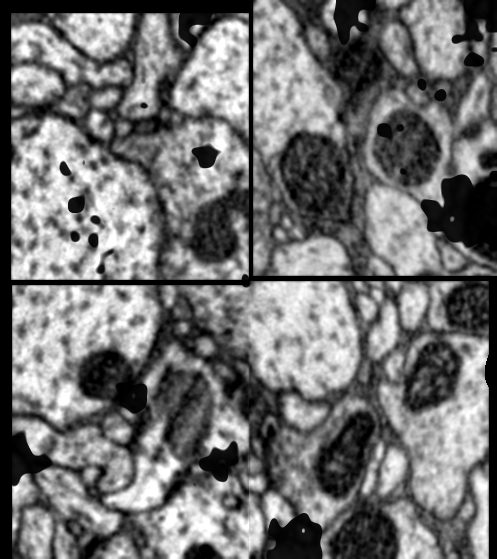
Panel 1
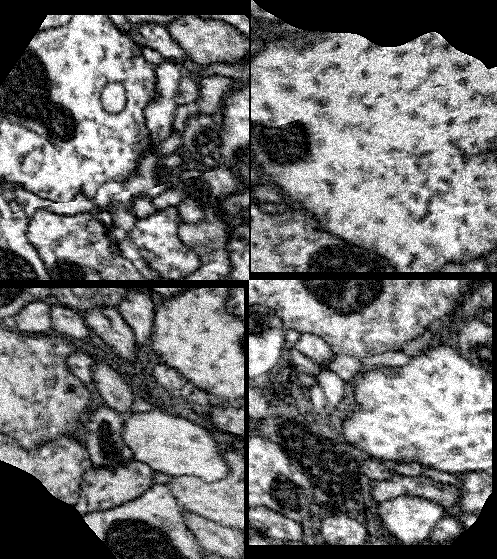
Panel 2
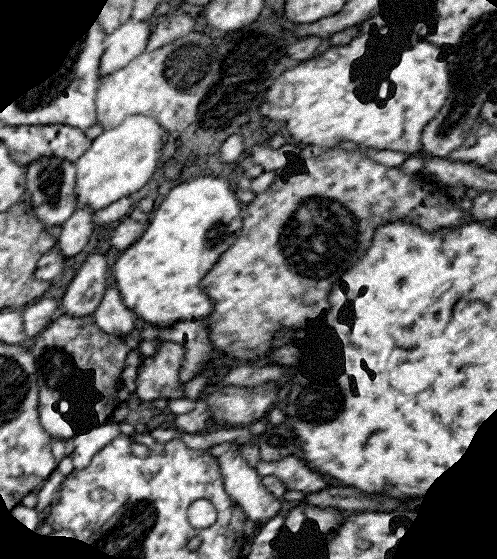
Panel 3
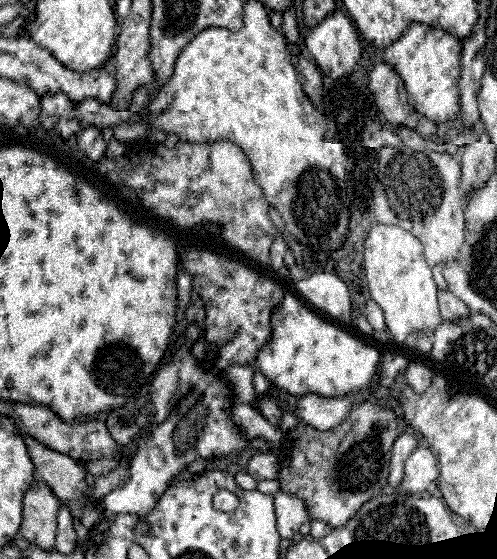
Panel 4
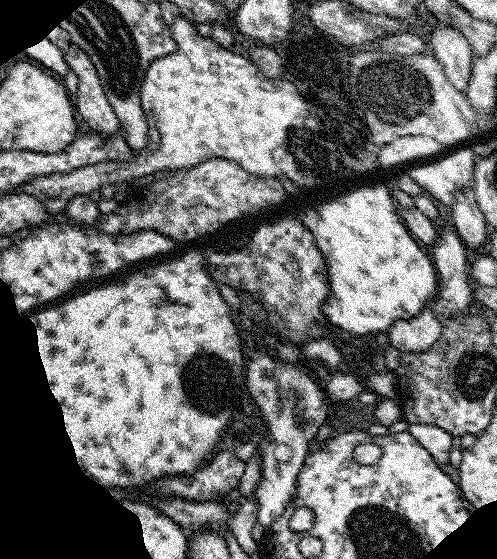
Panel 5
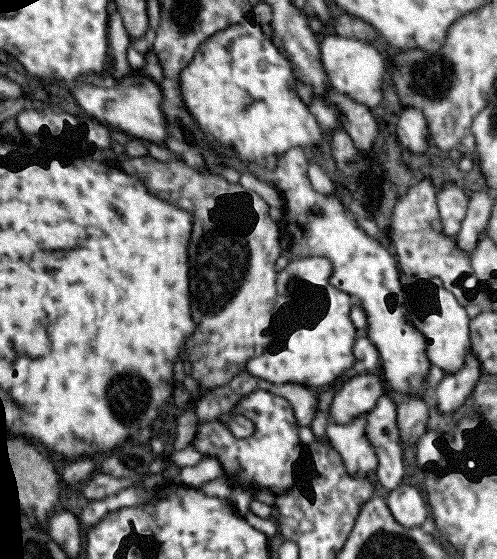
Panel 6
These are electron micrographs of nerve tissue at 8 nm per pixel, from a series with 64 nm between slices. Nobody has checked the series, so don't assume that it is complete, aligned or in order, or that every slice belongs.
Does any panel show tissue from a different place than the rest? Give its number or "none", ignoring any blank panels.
none

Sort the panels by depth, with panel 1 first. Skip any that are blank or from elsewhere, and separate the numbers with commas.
1, 4, 5, 3, 2, 6

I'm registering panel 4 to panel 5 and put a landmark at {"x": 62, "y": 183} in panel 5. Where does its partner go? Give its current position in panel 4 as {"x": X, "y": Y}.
{"x": 65, "y": 102}

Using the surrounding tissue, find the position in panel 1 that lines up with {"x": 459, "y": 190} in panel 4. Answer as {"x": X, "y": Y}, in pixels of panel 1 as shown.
{"x": 454, "y": 153}

